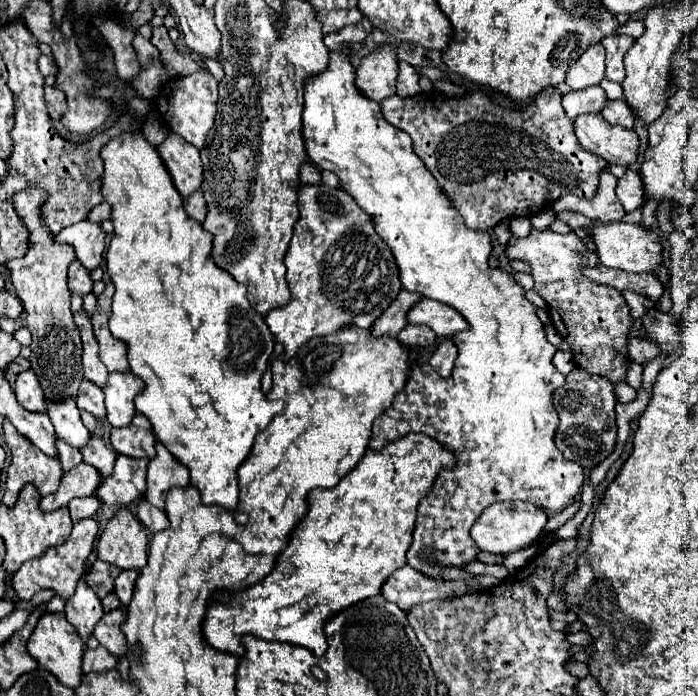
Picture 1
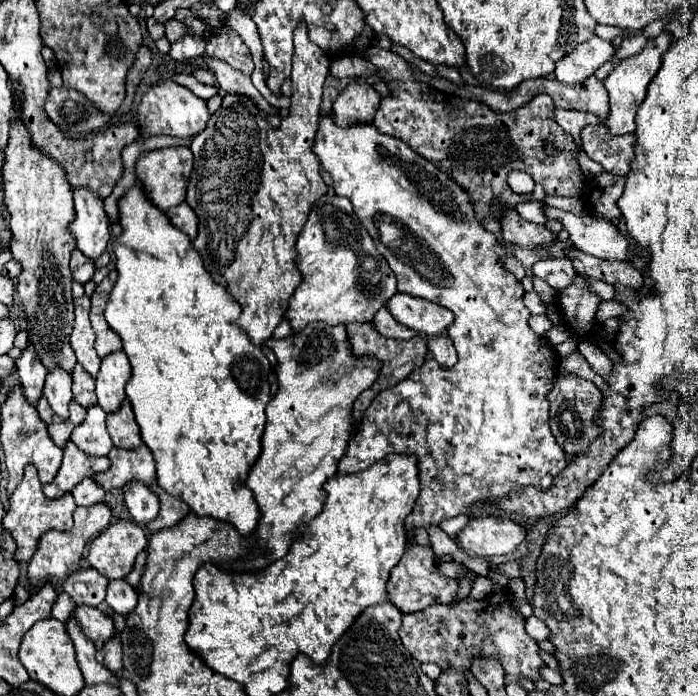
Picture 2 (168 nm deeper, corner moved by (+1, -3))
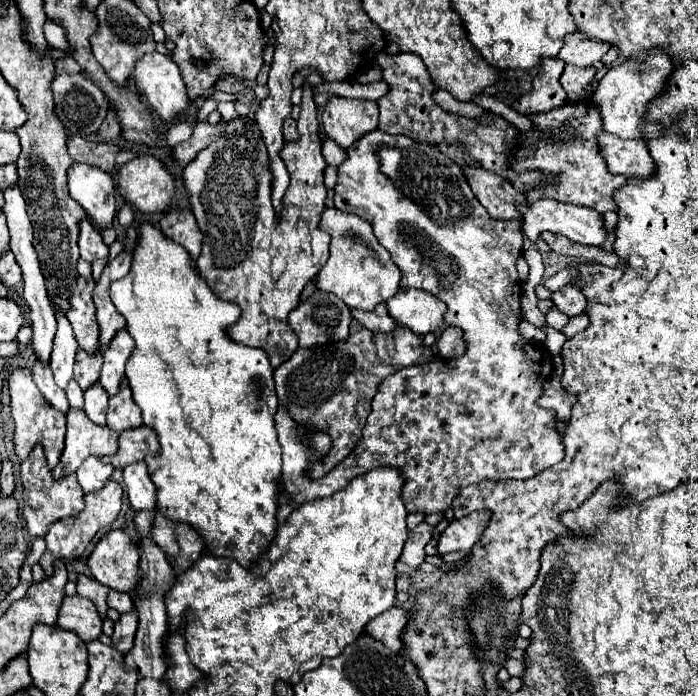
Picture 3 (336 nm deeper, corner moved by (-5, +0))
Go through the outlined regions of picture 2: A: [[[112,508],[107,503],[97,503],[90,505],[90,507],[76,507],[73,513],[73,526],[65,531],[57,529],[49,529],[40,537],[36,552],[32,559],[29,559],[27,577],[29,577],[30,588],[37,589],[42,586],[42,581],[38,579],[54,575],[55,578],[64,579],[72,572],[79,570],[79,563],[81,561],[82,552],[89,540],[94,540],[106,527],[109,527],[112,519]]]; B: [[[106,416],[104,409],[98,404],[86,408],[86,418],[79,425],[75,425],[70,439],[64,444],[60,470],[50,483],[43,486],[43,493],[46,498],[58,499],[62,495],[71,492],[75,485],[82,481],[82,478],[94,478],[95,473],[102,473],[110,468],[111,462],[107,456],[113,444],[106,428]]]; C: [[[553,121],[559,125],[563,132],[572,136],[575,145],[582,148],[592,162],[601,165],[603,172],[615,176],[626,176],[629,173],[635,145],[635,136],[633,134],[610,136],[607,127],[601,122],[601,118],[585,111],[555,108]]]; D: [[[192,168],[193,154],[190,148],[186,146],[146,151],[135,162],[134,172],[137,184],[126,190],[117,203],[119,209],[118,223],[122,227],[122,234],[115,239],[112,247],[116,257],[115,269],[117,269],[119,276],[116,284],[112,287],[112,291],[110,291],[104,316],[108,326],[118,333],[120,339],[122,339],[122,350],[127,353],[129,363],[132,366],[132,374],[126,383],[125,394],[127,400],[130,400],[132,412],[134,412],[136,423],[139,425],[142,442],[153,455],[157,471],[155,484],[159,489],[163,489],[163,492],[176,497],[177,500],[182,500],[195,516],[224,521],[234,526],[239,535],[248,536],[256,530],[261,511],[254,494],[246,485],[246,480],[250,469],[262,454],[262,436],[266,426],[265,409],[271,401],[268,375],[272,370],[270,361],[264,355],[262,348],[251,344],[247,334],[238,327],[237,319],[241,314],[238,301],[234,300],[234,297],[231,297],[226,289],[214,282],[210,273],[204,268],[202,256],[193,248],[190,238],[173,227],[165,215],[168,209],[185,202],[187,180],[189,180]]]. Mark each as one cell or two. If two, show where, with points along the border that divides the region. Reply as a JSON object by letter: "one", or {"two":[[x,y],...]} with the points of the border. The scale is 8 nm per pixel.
{"A":"one","B":{"two":[[70,438],[86,453],[95,456],[106,456]]},"C":{"two":[[601,122],[587,124],[581,130],[581,147]]},"D":{"two":[[138,183],[142,194],[155,207],[164,212]]}}

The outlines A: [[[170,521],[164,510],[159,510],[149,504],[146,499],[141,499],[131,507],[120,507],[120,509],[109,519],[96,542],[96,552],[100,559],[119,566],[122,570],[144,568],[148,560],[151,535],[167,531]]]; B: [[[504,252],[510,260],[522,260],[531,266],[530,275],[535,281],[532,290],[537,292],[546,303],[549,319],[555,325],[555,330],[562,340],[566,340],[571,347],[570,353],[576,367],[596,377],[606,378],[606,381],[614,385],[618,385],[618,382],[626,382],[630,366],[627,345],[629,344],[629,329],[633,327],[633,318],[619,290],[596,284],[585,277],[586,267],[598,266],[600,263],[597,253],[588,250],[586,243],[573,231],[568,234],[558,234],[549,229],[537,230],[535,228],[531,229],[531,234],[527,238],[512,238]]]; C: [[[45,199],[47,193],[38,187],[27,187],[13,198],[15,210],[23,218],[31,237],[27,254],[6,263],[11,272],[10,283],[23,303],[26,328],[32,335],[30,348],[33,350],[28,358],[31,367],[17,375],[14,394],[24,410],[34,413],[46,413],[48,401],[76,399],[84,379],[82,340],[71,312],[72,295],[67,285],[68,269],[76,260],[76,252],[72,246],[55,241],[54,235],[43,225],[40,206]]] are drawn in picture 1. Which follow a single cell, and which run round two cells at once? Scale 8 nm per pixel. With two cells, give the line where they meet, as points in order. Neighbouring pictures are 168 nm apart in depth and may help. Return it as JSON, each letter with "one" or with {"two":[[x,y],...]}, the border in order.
{"A":{"two":[[134,509],[136,517],[151,534]]},"B":"one","C":{"two":[[30,369],[42,389],[43,397],[47,401]]}}

